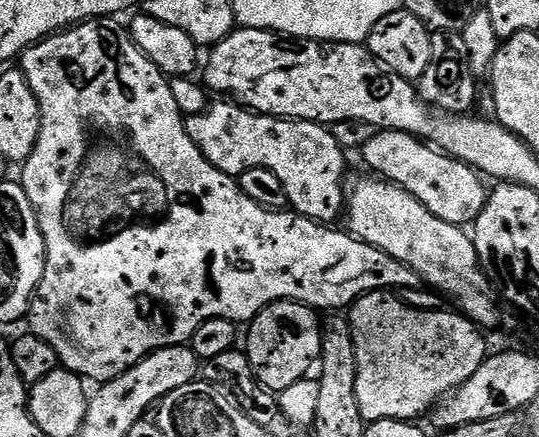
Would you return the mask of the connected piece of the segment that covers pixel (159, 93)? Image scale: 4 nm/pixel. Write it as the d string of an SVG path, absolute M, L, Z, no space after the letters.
M96 19L85 21L82 25L72 25L70 29L43 38L21 54L23 74L27 76L33 95L37 95L43 116L37 147L33 155L29 155L29 159L21 165L21 184L45 239L45 267L39 287L31 299L29 329L45 339L53 351L57 351L62 368L88 382L106 383L129 371L150 353L174 345L187 345L197 327L201 327L201 323L209 323L209 319L214 317L224 317L236 323L250 323L274 301L298 301L300 305L316 311L343 311L366 293L420 288L419 276L405 267L405 263L393 259L393 255L369 243L358 241L350 232L342 228L335 229L339 227L327 223L310 221L294 211L276 211L261 207L261 203L253 203L253 199L241 191L238 180L213 167L213 163L205 159L193 139L189 139L187 123L179 112L177 99L173 99L170 80L132 43L130 32L124 26L122 29L117 22L115 19Z

